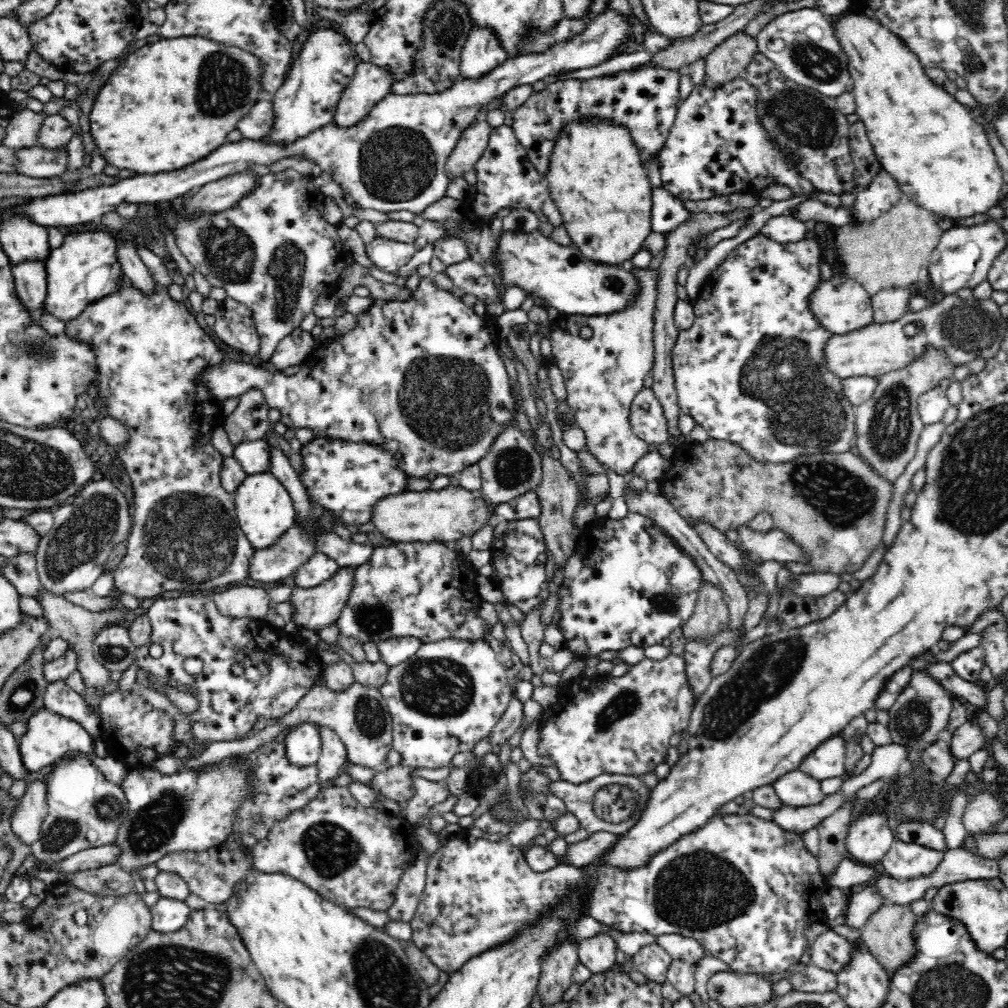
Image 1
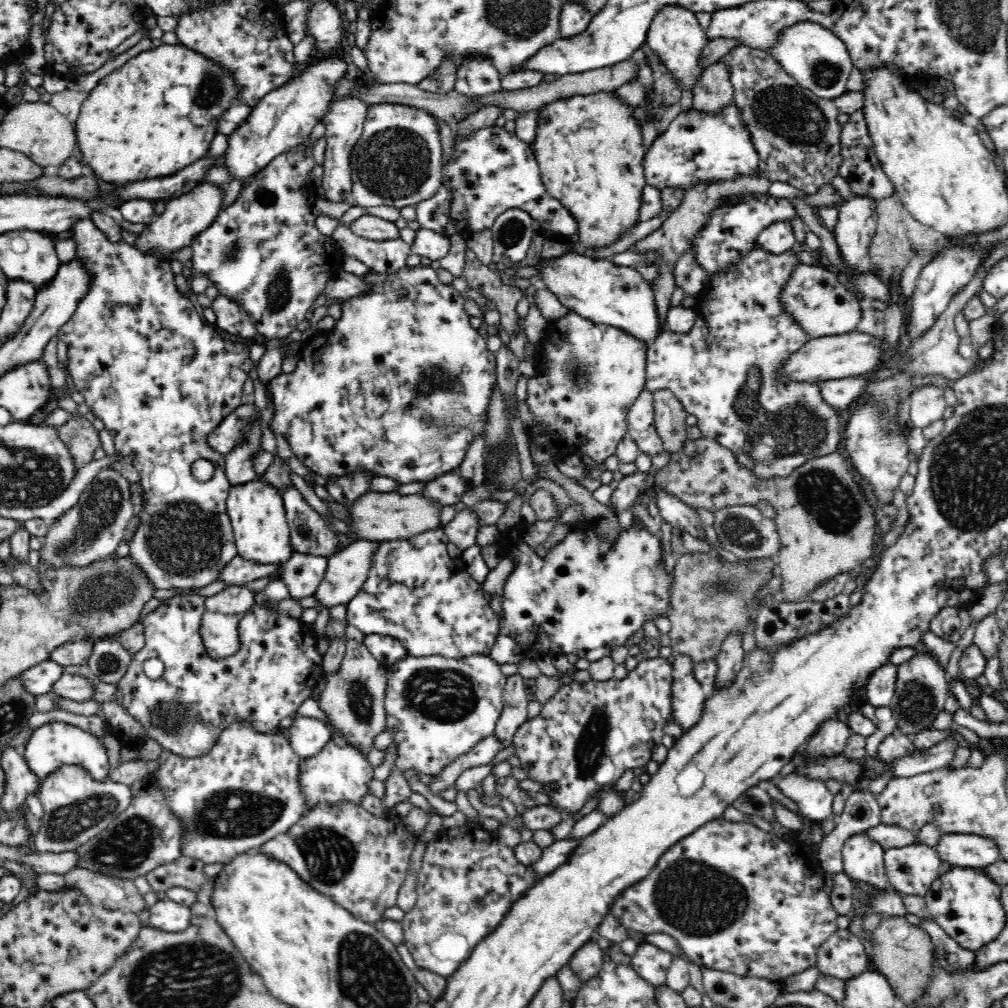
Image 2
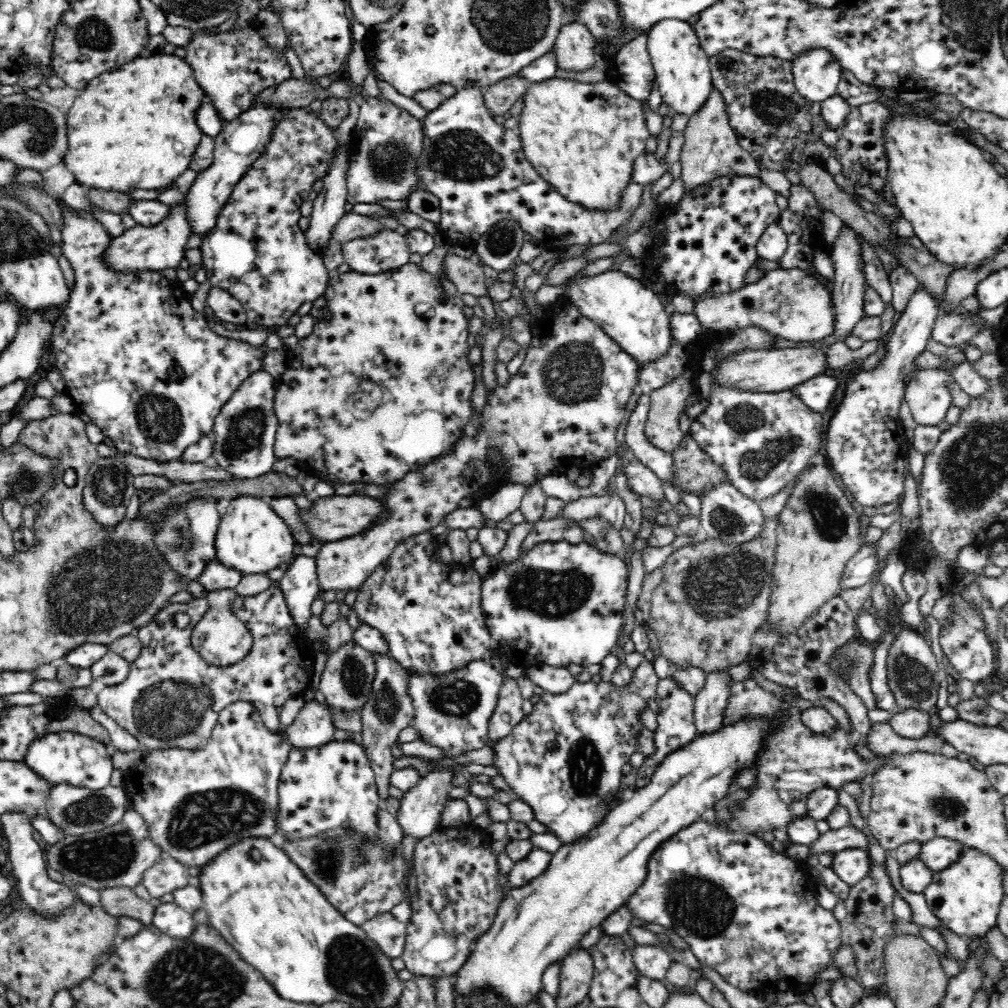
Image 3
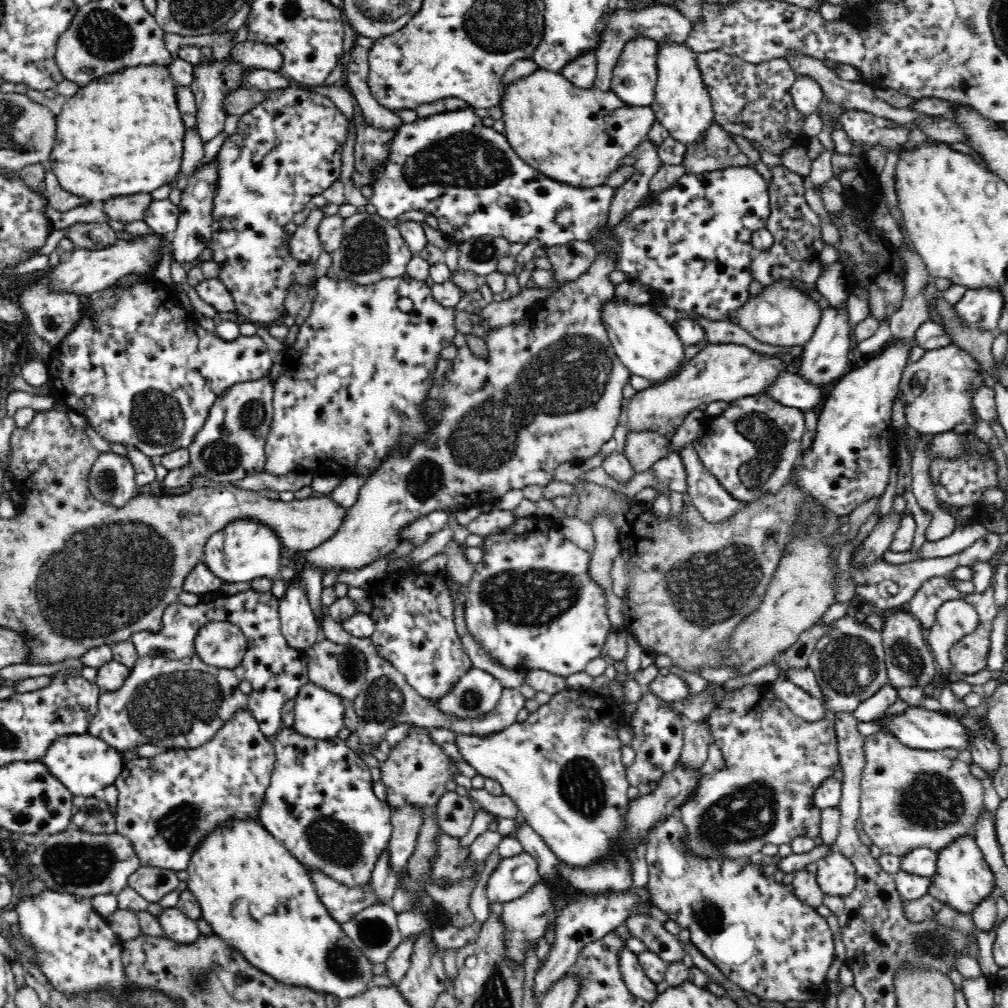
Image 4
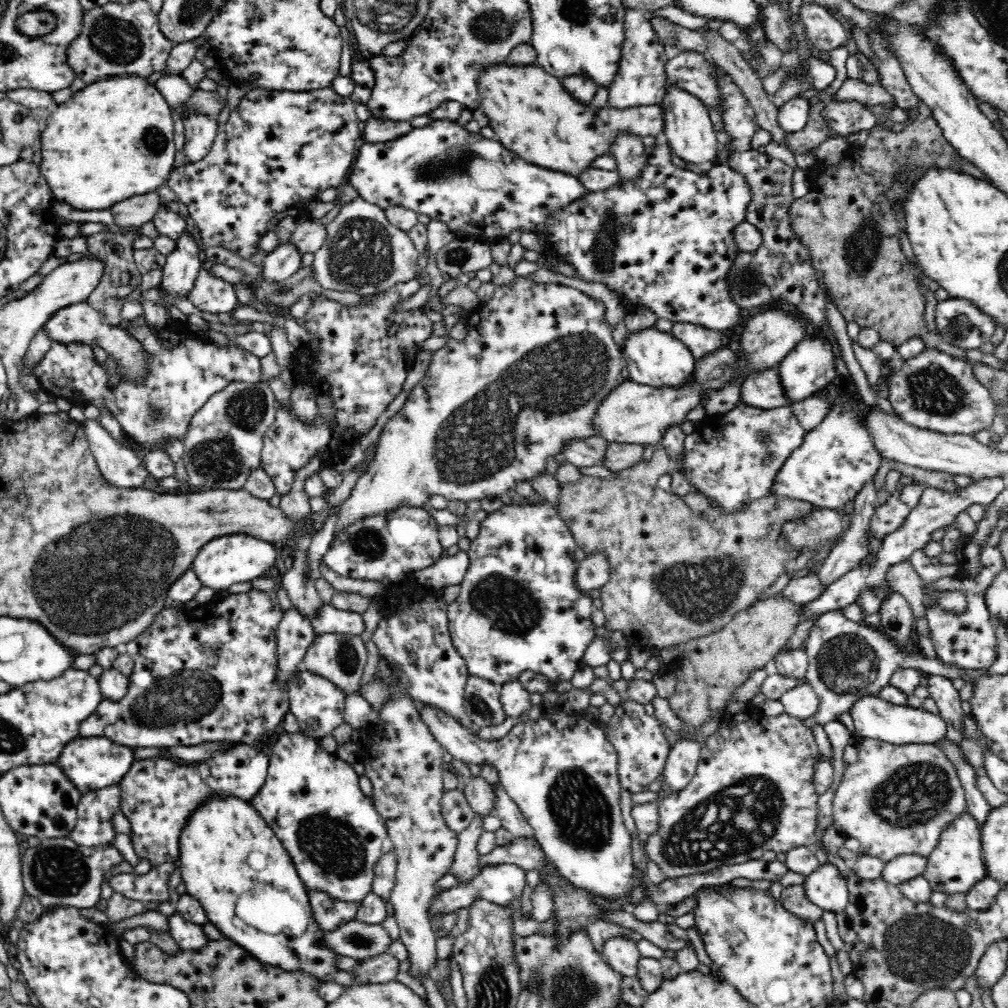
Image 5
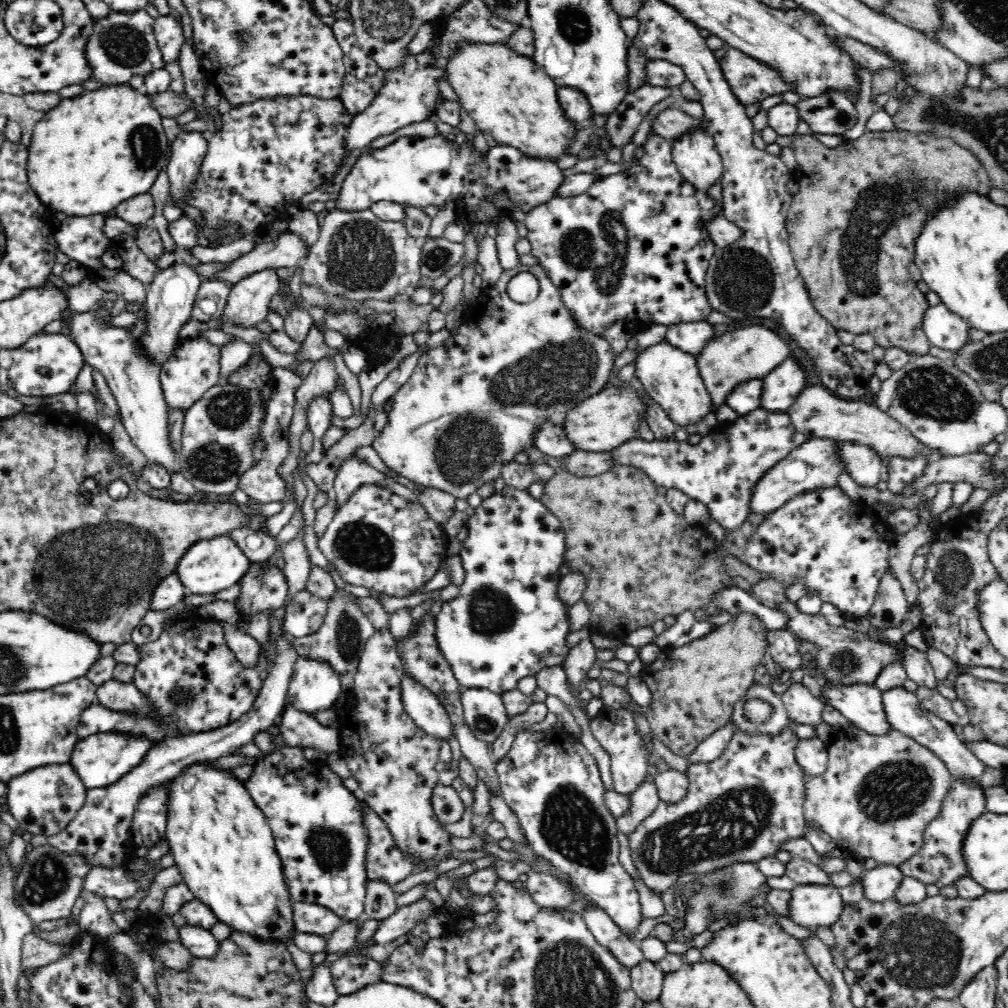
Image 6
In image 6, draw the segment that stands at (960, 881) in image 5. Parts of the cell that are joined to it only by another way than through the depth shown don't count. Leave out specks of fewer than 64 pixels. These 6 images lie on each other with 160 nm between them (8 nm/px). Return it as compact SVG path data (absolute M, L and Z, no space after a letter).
M950 772L948 788L940 812L926 825L920 850L898 866L902 876L916 878L925 885L948 886L954 884L956 878L967 875L966 863L962 859L962 840L968 832L970 822L986 812L986 793L980 783L973 782L969 778L962 780Z

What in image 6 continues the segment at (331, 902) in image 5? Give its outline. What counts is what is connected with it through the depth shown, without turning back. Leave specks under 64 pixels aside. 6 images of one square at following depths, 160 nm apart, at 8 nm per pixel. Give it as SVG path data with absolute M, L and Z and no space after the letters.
M297 902L292 906L292 922L296 932L329 936L338 928L340 919L326 907Z

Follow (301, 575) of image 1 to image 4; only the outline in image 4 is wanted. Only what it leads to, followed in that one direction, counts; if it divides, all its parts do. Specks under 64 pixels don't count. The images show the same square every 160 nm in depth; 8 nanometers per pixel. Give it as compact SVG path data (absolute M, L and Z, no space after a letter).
M290 585L286 589L286 594L279 601L279 619L280 630L286 639L286 643L303 654L321 639L316 616L308 600L308 595L306 595L306 591L302 587Z

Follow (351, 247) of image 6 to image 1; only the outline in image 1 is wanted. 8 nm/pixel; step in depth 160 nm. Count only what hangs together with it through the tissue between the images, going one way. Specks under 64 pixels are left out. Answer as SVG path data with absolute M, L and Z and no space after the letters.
M375 238L366 244L365 250L373 266L392 274L398 272L417 253L412 243L395 242L386 238Z

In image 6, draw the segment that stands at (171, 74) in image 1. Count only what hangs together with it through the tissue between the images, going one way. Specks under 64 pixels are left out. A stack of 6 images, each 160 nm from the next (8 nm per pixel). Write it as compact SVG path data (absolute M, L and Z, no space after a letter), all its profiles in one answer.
M128 84L103 85L98 90L85 90L81 95L75 98L62 98L50 112L46 112L46 114L35 123L32 130L30 144L27 146L28 158L25 168L31 188L47 209L51 210L56 215L61 214L61 217L65 216L68 218L103 215L111 210L115 210L122 202L129 200L129 198L137 196L138 194L149 193L150 188L152 188L156 180L156 176L158 176L160 170L165 170L165 166L168 164L168 158L170 158L170 142L160 123L162 117L163 116L150 105L150 97L148 97L148 94L138 93L138 91L132 89Z

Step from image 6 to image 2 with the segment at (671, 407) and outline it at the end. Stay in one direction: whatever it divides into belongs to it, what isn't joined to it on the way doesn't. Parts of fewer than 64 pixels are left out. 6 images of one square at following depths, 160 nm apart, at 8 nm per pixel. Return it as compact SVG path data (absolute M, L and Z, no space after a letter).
M571 253L556 260L545 260L539 266L547 289L558 297L567 310L582 318L622 330L646 343L646 346L663 331L653 287L634 267L616 266L610 259L592 260L587 254L578 256Z

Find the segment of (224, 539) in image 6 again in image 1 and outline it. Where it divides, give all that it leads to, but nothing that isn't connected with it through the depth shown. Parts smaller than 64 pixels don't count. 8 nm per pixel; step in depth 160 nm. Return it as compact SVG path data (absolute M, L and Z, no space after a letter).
M270 473L248 475L233 492L234 508L238 524L254 550L269 549L280 537L295 525L294 507L286 487Z

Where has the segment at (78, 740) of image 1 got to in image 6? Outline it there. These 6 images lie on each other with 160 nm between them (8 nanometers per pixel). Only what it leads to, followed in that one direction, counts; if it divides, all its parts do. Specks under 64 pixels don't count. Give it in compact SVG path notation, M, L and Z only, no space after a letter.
M118 731L97 733L82 739L75 746L71 765L76 769L86 789L103 788L128 774L154 746L146 735L128 735Z

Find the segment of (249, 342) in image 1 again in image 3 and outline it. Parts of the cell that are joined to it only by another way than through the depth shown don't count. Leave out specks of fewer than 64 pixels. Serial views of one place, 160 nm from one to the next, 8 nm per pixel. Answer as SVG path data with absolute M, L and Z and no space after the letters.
M212 286L208 291L206 304L214 311L213 318L219 322L229 322L234 325L247 323L246 314L239 300L236 300L227 290Z

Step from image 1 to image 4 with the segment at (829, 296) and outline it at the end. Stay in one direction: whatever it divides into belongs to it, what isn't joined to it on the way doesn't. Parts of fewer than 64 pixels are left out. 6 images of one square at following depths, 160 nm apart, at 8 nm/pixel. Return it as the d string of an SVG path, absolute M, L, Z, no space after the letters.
M778 281L765 286L760 296L749 298L747 304L741 307L733 323L749 332L758 342L770 346L804 346L821 320L820 306L816 300L790 281Z

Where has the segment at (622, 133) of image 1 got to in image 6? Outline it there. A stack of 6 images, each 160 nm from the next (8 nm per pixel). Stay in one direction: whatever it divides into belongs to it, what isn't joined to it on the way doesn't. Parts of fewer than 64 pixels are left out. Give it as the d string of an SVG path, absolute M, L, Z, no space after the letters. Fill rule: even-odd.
M464 40L448 56L445 67L446 81L454 89L456 100L460 103L462 110L474 119L478 130L482 133L489 134L500 145L517 148L530 156L539 156L555 161L558 156L564 154L578 124L572 123L564 115L564 111L558 103L558 86L552 77L544 72L544 69L540 68L531 57L518 54L507 44L500 42L484 44ZM672 107L664 109L653 123L653 133L669 141L679 139L694 129L704 129L702 119Z

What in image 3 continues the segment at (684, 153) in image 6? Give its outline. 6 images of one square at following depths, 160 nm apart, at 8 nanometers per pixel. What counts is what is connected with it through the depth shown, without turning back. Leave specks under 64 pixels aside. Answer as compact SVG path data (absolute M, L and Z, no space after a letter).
M664 19L656 23L647 34L647 49L651 56L657 90L668 114L693 117L708 100L713 91L709 55L700 46L700 41L688 21Z

